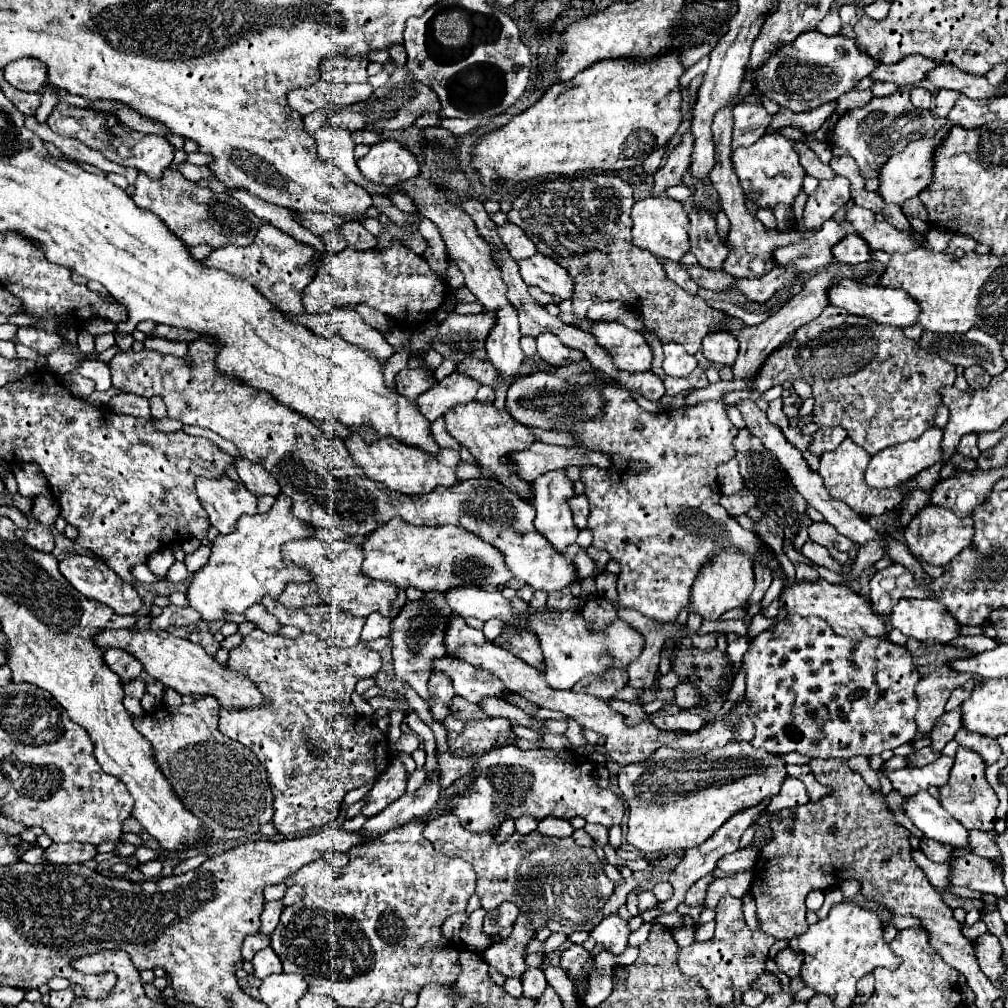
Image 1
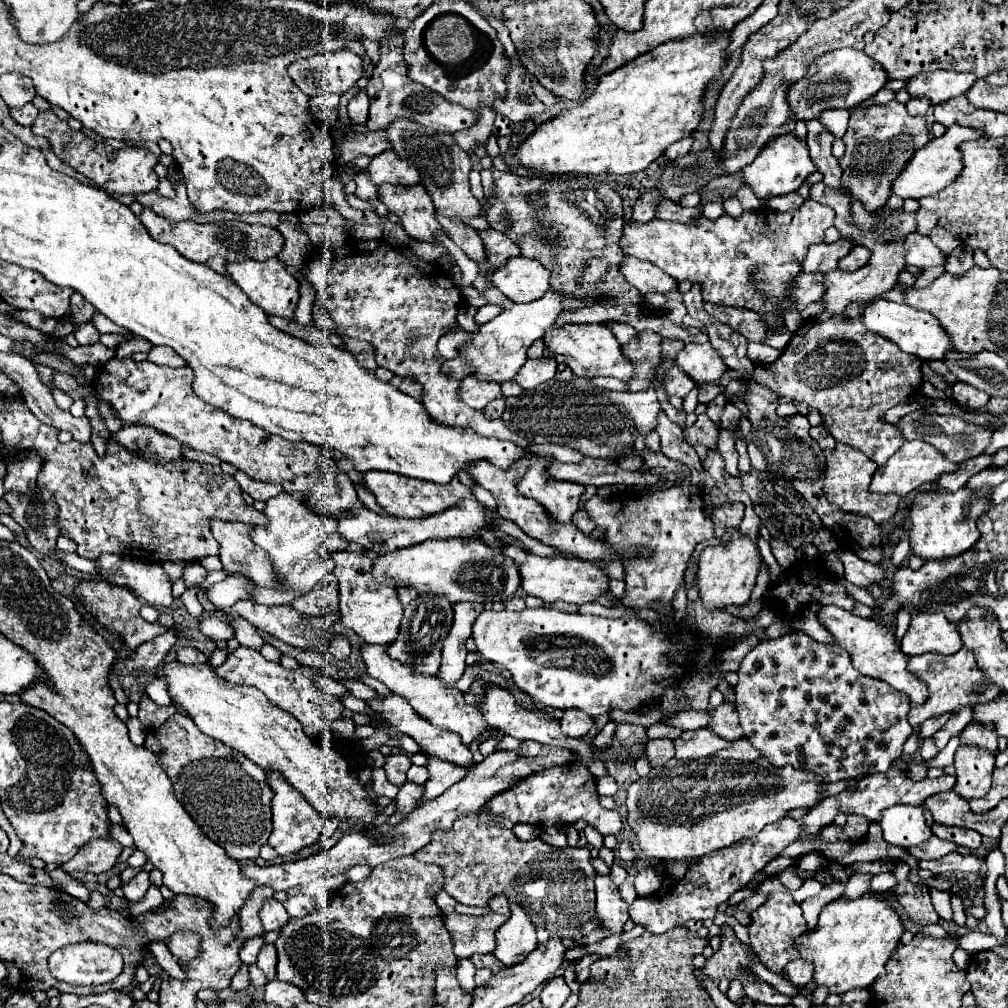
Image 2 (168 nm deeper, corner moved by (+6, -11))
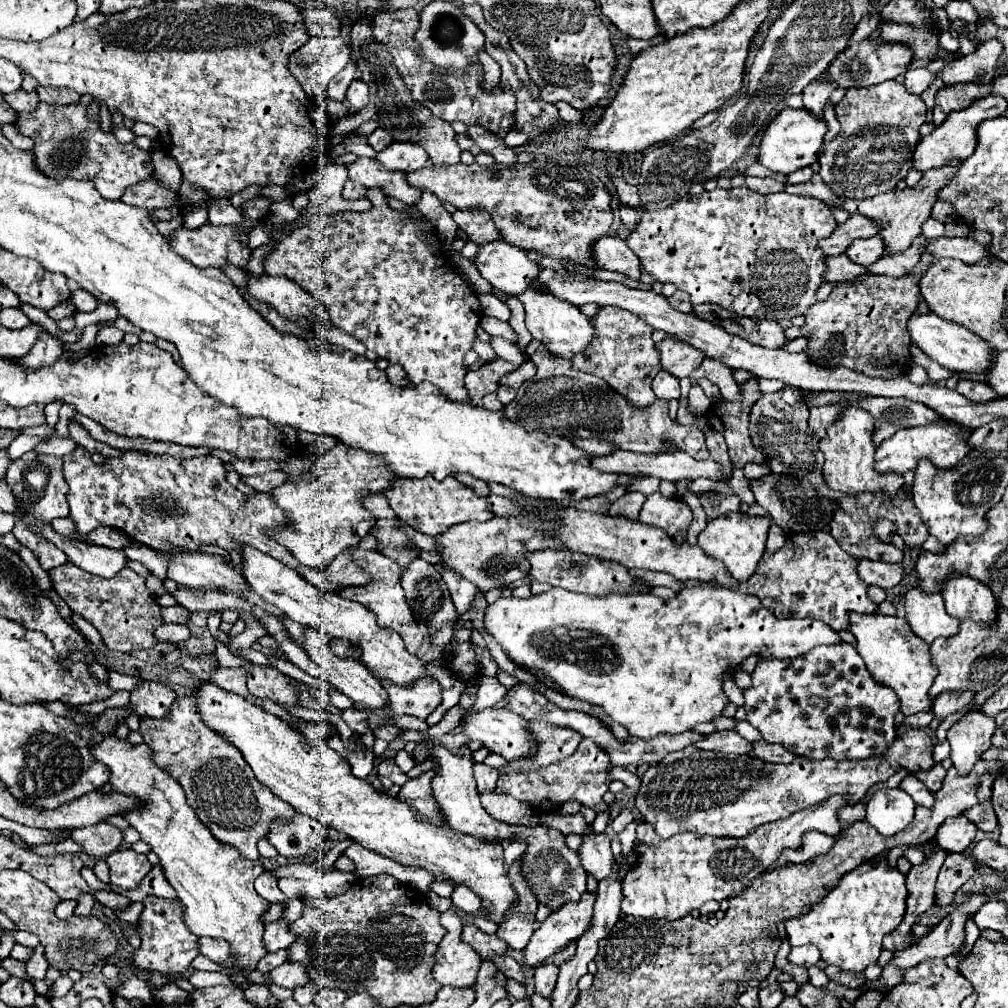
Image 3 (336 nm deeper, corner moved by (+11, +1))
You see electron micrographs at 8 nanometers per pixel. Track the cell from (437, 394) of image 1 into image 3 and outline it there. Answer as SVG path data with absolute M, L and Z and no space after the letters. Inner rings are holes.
M498 358L492 364L482 366L480 370L470 370L466 374L466 388L468 388L468 394L470 394L472 406L480 406L480 402L486 394L496 392L498 390L498 380L506 372L510 372L512 368L516 368L516 366Z

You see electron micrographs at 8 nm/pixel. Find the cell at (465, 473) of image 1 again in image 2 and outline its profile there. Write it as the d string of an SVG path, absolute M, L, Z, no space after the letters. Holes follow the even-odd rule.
M473 486L473 494L475 494L475 498L477 498L483 506L495 510L495 498L493 498L483 486Z

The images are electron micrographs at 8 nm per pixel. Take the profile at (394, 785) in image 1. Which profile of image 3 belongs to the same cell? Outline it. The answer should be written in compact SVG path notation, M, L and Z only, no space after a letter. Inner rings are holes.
M432 770L424 772L418 778L408 778L408 782L402 786L398 798L402 802L406 802L408 806L412 806L412 810L420 818L426 818L430 822L438 822L440 826L446 826L446 822L440 818L440 814L436 810L436 800L432 798L430 780L432 780Z

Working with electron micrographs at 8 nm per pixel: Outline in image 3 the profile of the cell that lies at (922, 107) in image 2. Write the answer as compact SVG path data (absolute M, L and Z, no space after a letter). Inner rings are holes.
M918 68L918 70L908 70L906 72L906 80L904 80L904 86L910 94L916 94L920 96L934 80L934 74L924 70L924 68Z

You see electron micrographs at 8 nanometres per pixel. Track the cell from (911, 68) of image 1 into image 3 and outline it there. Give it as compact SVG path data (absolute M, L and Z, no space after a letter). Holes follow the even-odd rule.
M998 40L982 42L978 44L976 52L948 62L940 70L940 76L944 84L956 84L956 82L988 84L996 76L996 58L1000 56L1000 52L1002 44Z

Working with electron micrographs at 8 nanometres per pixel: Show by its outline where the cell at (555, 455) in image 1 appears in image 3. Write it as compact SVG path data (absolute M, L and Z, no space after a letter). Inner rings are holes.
M614 450L606 456L594 456L588 460L588 464L596 466L602 472L614 472L614 474L626 474L626 476L656 476L660 480L668 482L678 482L684 478L712 478L712 480L722 480L720 466L708 458L708 460L694 460L686 452L676 452L676 454L638 454L638 452L626 452L626 450Z

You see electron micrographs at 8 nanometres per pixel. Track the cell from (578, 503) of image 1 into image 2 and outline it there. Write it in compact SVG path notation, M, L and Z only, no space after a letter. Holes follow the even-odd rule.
M579 510L579 512L573 516L573 524L575 524L583 534L591 534L593 528L595 528L593 520L589 518L589 514L587 514L585 510Z

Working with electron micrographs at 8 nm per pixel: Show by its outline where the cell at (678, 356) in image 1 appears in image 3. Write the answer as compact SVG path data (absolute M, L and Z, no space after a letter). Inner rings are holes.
M660 370L656 374L656 378L652 380L652 388L654 388L656 396L664 398L664 400L672 400L672 398L680 396L680 380L664 370Z

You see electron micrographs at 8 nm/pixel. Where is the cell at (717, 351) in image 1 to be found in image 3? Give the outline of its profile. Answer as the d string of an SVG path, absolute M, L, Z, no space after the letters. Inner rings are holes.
M666 338L658 344L660 350L660 364L664 370L674 374L676 378L690 376L702 362L704 352L696 350L692 344L680 340L680 338Z

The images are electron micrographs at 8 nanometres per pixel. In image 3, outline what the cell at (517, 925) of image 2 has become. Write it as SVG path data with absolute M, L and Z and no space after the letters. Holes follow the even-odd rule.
M514 862L514 866L508 872L508 878L516 892L516 906L512 906L512 910L506 912L504 922L496 930L496 936L504 940L508 948L522 950L530 942L536 930L534 914L536 914L538 902L532 890L524 886L524 878L520 878L520 862Z

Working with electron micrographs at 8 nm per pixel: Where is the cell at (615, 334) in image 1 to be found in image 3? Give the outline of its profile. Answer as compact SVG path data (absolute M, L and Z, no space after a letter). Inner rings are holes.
M534 282L534 286L530 286L524 294L518 294L518 298L524 302L524 308L526 308L526 328L530 330L534 340L540 340L542 344L546 344L550 354L572 360L576 354L584 352L588 348L588 344L592 342L592 338L594 338L592 318L582 314L578 306L560 302L558 298L544 294L540 290L540 282Z

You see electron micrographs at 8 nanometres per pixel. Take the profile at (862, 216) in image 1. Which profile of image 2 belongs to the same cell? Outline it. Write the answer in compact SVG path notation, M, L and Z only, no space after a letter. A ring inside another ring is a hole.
M909 234L909 238L905 240L905 250L907 264L913 264L923 270L929 266L943 266L947 262L947 254L933 246L933 242L921 234Z

